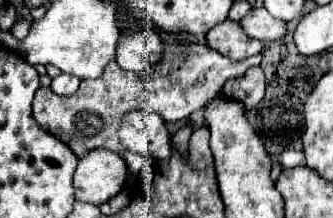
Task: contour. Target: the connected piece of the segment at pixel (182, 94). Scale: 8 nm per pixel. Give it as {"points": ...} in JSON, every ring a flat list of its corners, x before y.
{"points":[[184,37,182,43,166,45,164,59,148,71,132,73,120,69,116,63,110,63,102,77,82,79,80,89,70,97,58,97,52,89,40,87,32,103,34,117,42,129,48,129,48,133,64,141,76,157,82,157,92,149,122,153,116,131,126,113,144,109,144,113,157,113,164,121,184,119,192,111,204,107,228,79,240,78,249,68,258,66,262,53,242,61,232,61,208,49,204,39,188,41,188,37]]}

